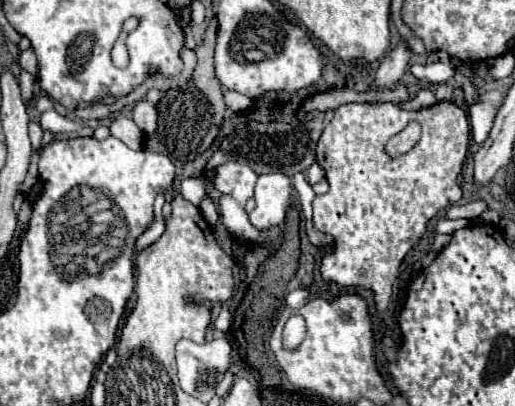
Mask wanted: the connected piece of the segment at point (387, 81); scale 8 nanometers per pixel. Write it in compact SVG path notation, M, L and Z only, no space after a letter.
M400 41L380 63L378 71L376 71L376 77L374 77L374 83L370 85L370 89L384 89L384 87L394 87L400 77L404 75L404 71L408 69L410 65L410 57L412 57L412 51L410 47L406 45L406 41Z

